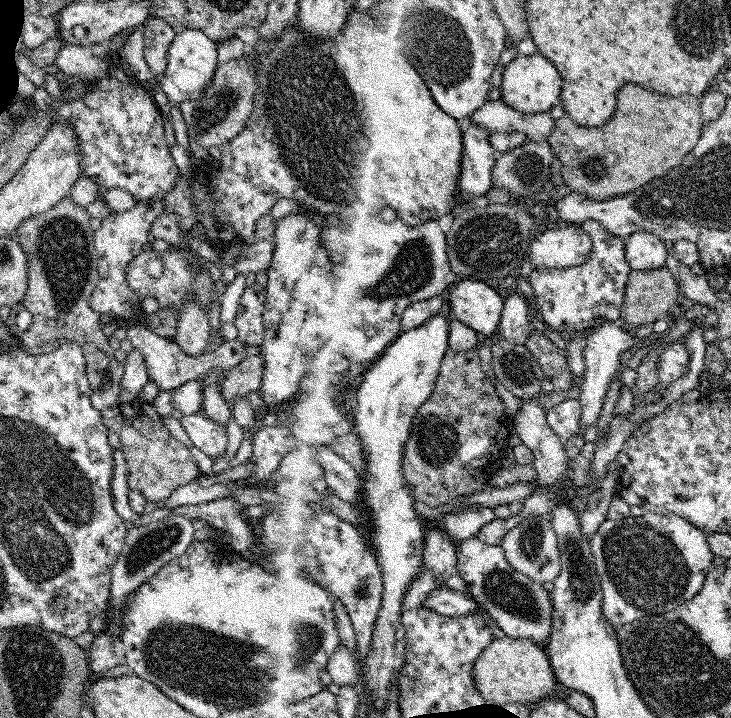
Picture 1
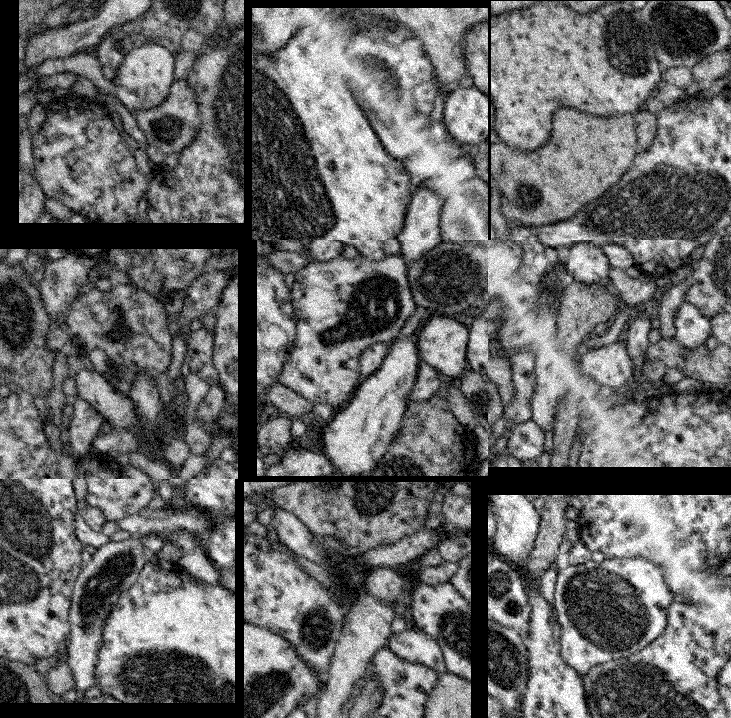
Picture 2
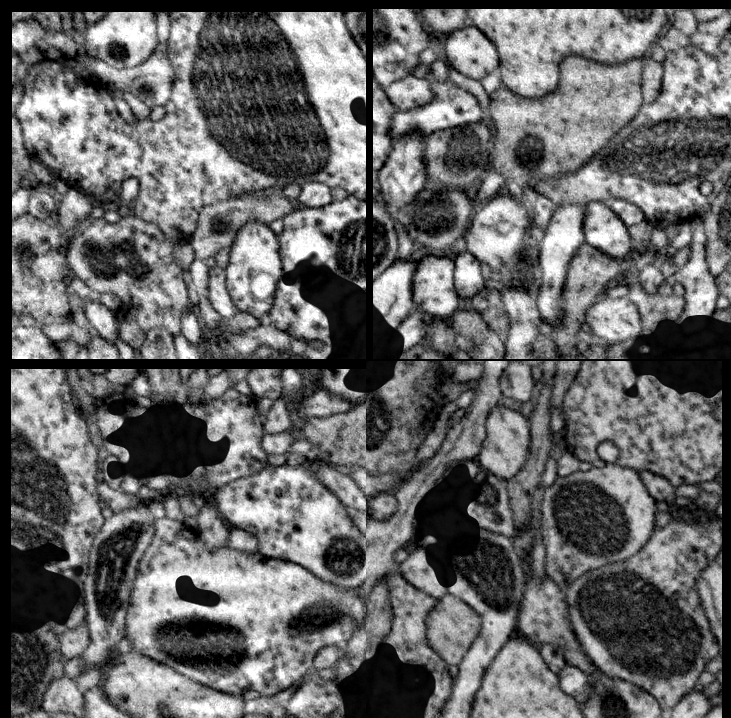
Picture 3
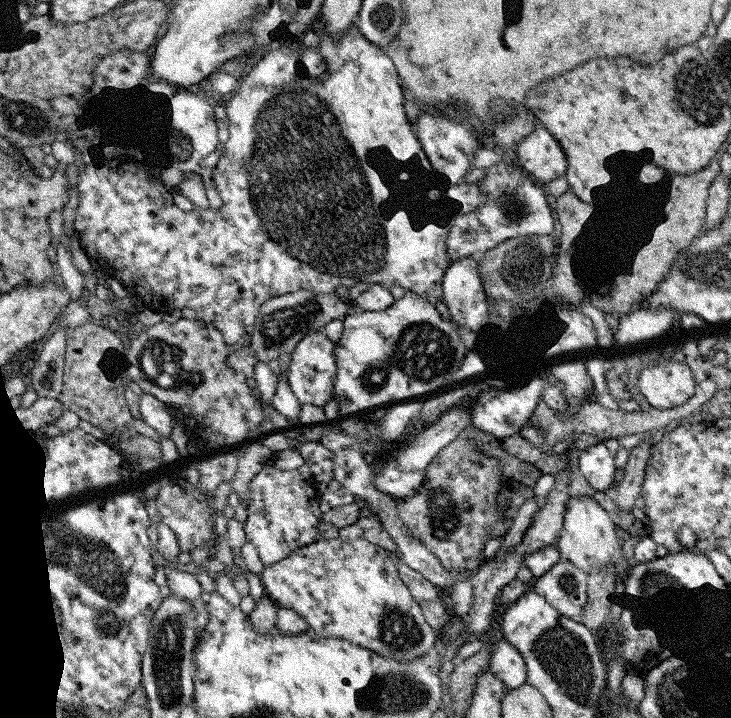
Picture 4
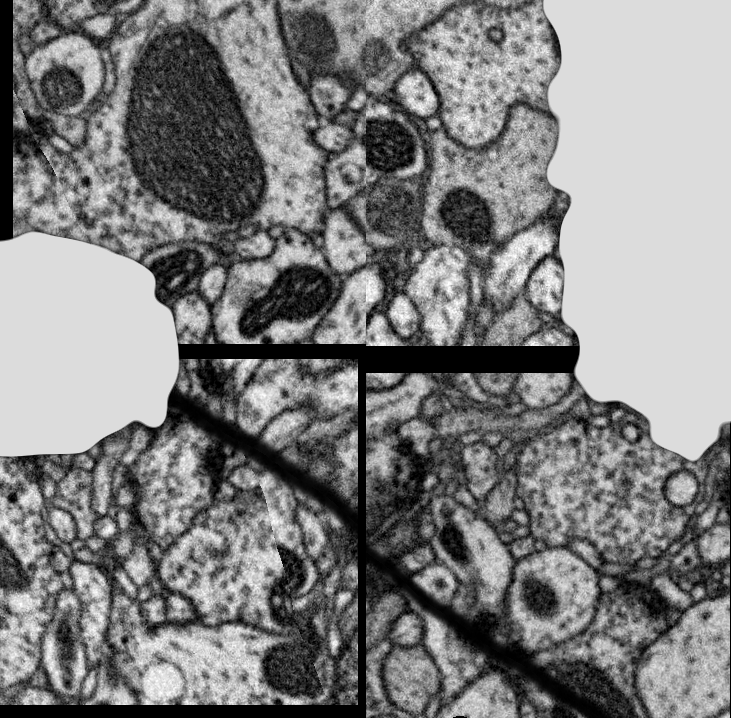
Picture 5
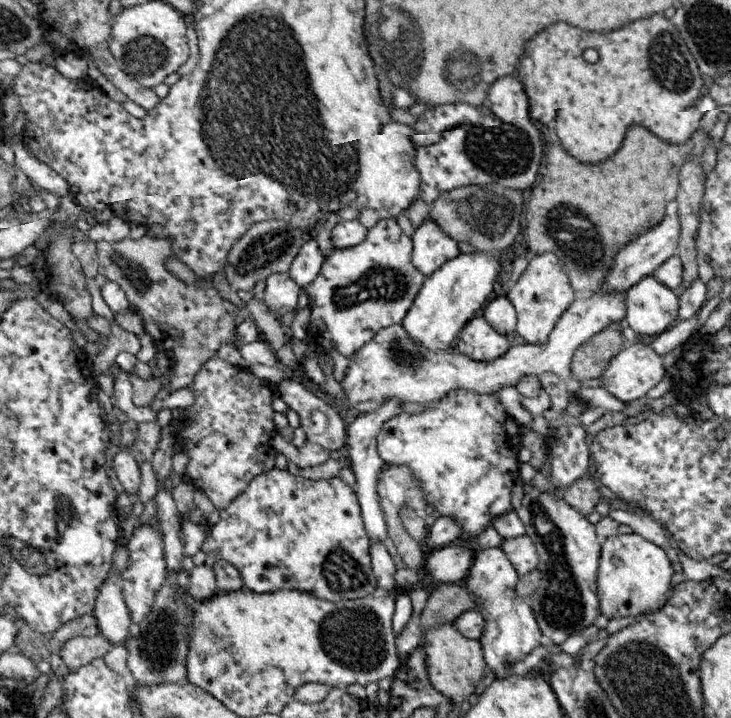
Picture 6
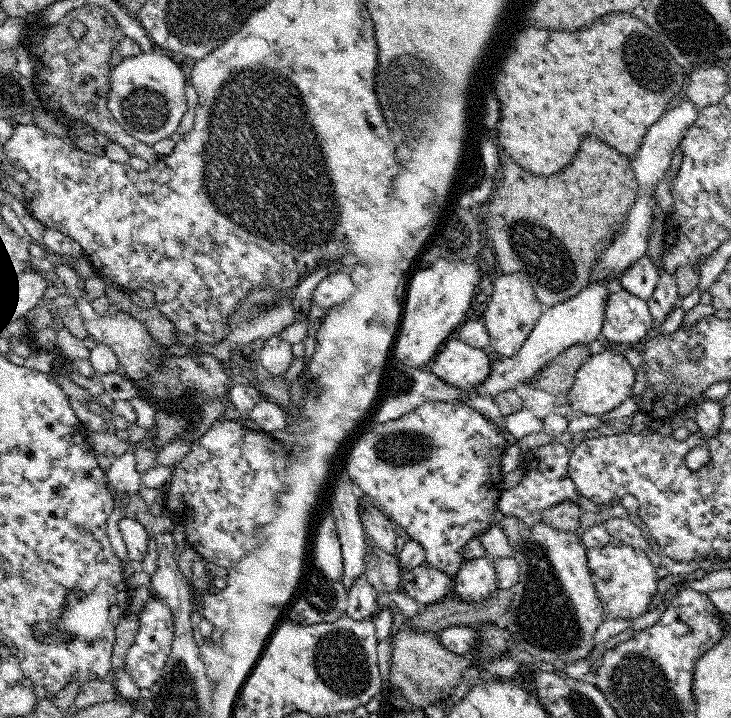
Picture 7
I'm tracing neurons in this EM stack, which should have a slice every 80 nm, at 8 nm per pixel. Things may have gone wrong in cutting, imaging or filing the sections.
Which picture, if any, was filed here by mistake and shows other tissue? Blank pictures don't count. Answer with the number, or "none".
none

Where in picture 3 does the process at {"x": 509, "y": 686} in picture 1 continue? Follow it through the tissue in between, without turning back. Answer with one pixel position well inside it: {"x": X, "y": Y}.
{"x": 451, "y": 626}

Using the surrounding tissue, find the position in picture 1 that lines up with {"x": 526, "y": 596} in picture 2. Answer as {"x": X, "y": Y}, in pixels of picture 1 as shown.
{"x": 560, "y": 546}

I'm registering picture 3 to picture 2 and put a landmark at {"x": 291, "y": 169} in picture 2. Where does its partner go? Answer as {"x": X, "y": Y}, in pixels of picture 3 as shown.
{"x": 287, "y": 104}

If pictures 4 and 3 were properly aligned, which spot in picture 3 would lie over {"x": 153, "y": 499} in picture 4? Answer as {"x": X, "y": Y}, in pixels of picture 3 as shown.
{"x": 97, "y": 427}

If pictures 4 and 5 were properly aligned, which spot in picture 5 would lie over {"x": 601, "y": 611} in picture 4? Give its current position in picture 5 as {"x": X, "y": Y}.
{"x": 471, "y": 612}

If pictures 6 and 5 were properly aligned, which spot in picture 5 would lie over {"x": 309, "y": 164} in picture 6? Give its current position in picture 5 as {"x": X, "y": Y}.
{"x": 206, "y": 183}

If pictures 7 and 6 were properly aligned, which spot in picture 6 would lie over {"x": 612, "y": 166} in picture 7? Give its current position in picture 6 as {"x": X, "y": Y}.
{"x": 654, "y": 158}

